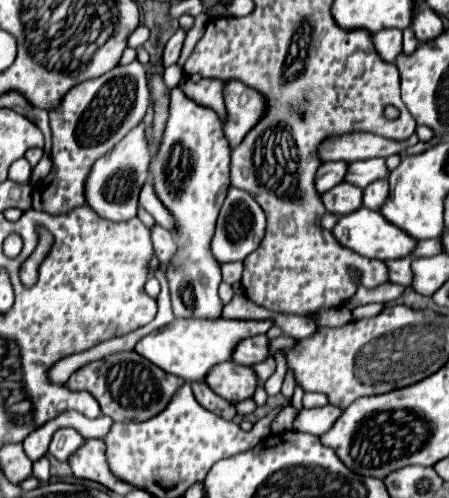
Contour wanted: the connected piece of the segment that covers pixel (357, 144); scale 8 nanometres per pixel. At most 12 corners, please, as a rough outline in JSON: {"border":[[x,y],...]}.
{"border":[[365,132],[321,144],[321,160],[369,160],[399,154],[419,140]]}

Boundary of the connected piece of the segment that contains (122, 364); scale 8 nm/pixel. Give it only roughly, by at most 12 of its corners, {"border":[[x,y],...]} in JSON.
{"border":[[135,350],[85,364],[65,386],[115,422],[159,414],[185,380]]}

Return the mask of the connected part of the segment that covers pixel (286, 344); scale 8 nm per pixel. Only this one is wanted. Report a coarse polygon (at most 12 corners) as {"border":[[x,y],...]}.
{"border":[[279,336],[269,342],[269,358],[273,358],[278,349],[295,348],[297,340],[291,336]]}

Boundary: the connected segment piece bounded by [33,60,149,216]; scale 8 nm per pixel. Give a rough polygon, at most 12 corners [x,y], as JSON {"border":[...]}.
{"border":[[137,60],[49,112],[51,174],[33,208],[85,204],[85,180],[149,108]]}

